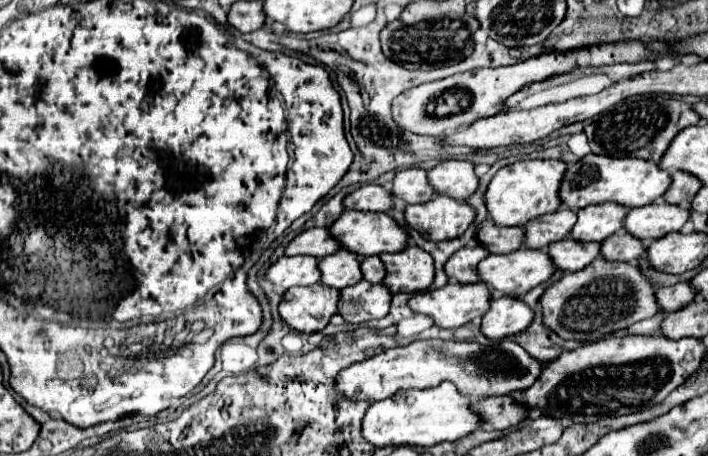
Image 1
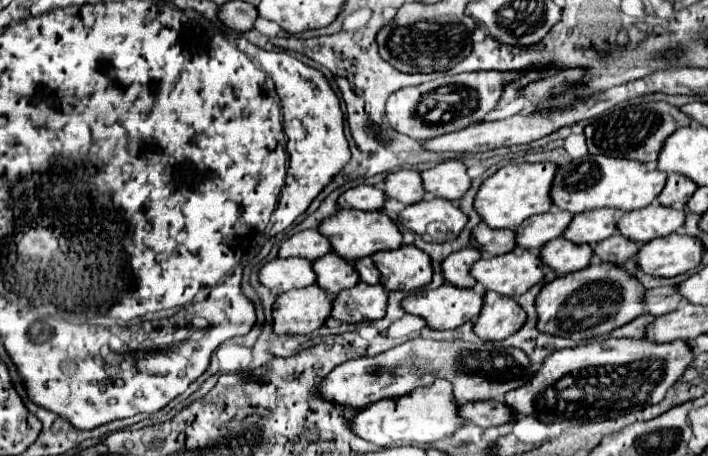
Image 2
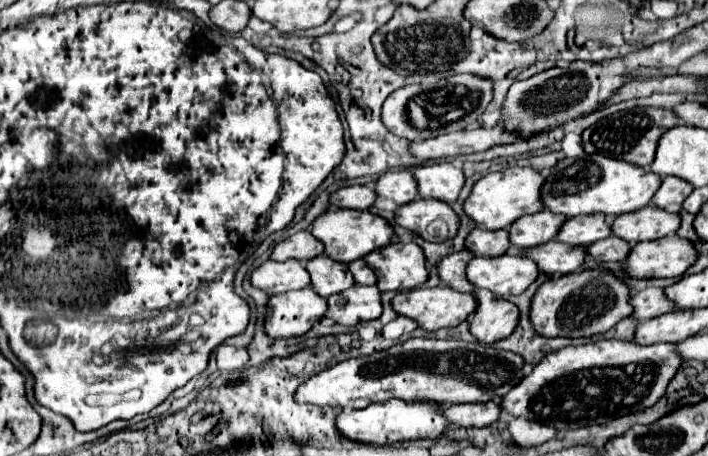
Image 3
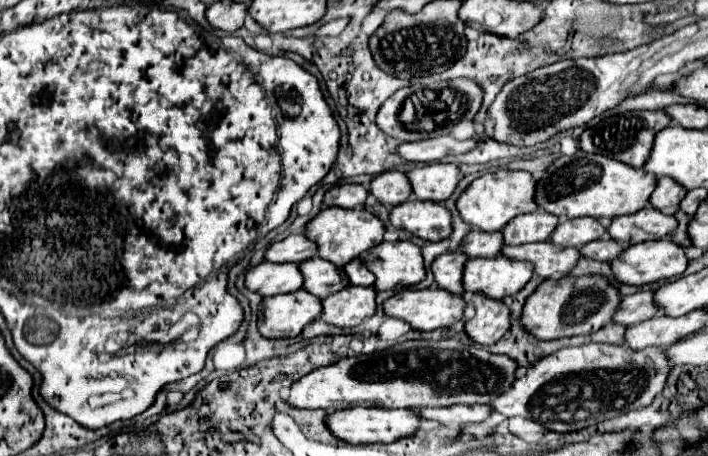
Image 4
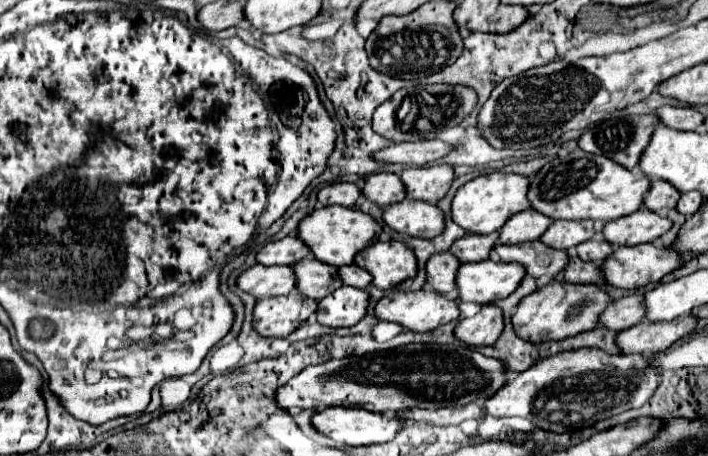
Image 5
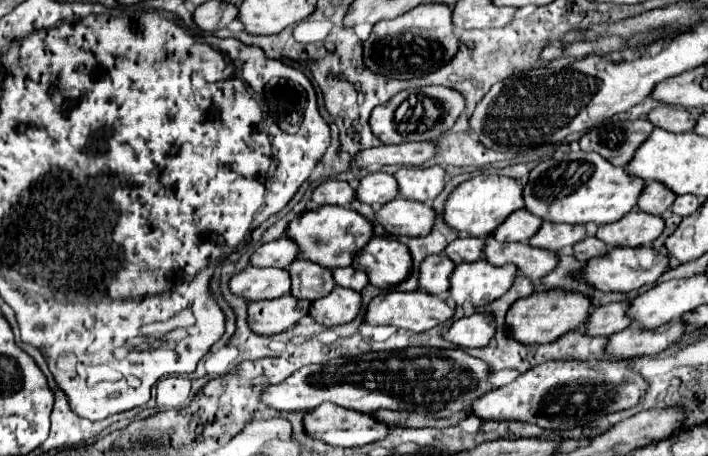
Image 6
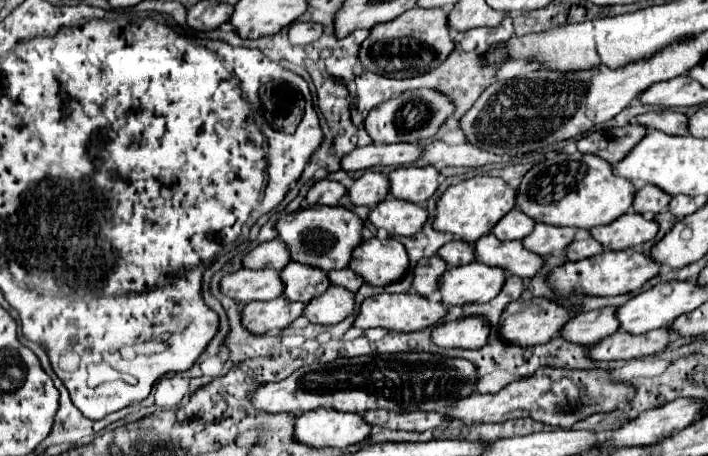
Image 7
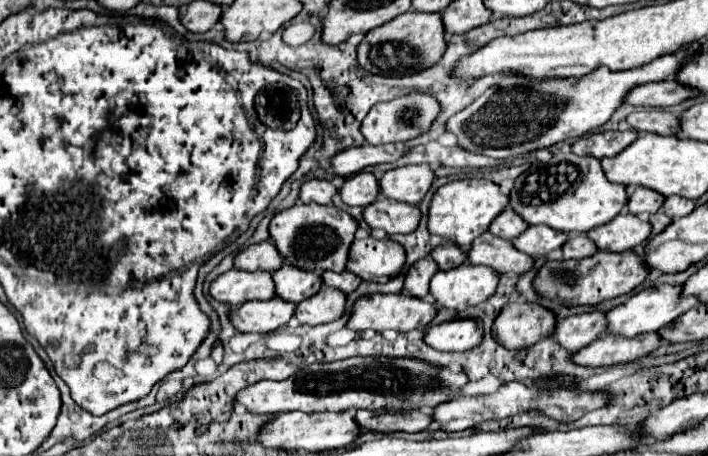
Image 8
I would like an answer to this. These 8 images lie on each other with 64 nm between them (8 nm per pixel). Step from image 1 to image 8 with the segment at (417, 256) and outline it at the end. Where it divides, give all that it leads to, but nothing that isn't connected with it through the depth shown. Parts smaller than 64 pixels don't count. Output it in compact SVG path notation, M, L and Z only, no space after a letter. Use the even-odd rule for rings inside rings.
M364 238L354 240L346 270L354 272L366 282L388 282L406 264L406 252L404 248L394 240L376 240L376 238Z

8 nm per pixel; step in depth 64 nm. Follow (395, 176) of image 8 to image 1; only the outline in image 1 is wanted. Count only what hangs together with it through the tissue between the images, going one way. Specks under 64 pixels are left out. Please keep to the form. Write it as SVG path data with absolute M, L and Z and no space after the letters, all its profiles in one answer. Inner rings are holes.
M442 160L438 166L428 170L428 180L438 194L454 200L470 198L480 186L470 160Z

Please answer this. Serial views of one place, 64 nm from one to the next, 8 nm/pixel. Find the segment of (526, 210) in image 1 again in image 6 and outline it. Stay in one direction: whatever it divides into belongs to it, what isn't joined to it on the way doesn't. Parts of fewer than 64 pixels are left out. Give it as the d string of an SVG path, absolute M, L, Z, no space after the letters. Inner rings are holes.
M478 174L466 182L462 182L446 200L444 206L444 220L456 228L462 234L476 236L476 238L486 238L490 236L512 212L524 208L522 200L522 190L524 186L510 176L484 176Z

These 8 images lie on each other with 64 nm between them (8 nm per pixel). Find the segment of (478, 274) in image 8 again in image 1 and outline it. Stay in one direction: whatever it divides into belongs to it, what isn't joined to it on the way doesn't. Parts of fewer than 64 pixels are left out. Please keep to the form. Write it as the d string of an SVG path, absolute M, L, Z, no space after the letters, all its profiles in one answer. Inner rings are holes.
M520 248L520 250L510 252L510 254L490 254L486 260L482 260L478 264L478 272L480 272L480 280L484 284L488 284L492 290L520 296L520 294L526 294L528 290L536 288L538 284L548 282L552 278L552 274L556 272L556 264L546 250Z

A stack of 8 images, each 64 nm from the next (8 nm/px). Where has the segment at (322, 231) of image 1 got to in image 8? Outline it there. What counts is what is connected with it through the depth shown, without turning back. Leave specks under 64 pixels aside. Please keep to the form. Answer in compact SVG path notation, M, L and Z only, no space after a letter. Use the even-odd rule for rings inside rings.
M272 240L248 246L234 260L234 266L238 270L248 270L248 272L254 272L254 270L276 272L278 268L282 268L282 264L284 264L284 258L280 256L280 252L272 244Z

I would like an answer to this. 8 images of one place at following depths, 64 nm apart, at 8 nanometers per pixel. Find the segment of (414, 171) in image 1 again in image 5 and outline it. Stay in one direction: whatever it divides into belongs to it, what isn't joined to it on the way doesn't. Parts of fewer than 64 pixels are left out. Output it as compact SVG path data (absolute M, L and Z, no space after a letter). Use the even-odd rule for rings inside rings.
M376 172L366 178L366 186L364 186L362 194L366 198L370 198L372 202L376 202L378 206L386 208L390 204L402 202L406 198L406 188L398 174Z

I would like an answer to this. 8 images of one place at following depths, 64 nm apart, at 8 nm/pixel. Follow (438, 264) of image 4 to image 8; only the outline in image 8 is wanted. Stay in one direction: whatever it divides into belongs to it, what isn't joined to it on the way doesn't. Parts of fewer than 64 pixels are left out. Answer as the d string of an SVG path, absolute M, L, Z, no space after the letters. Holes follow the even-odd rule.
M428 256L428 258L422 258L418 262L414 262L410 266L410 270L406 272L406 282L404 282L404 290L416 298L428 298L430 290L430 280L432 276L438 272L438 264Z

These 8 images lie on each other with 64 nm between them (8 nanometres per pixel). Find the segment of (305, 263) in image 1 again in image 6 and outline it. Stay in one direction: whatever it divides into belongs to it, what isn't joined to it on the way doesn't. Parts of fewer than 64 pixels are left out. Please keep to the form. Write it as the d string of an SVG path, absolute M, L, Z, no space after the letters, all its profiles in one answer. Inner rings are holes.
M248 266L230 280L230 290L246 300L278 298L290 292L290 274L284 268L256 268Z

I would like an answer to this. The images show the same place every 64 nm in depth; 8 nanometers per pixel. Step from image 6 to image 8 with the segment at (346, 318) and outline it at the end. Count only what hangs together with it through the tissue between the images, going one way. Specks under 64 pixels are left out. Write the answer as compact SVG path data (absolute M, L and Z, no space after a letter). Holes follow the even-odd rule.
M324 286L322 292L314 294L306 302L300 302L294 316L300 320L300 324L316 326L342 318L344 310L346 310L346 294L340 292L338 288Z

